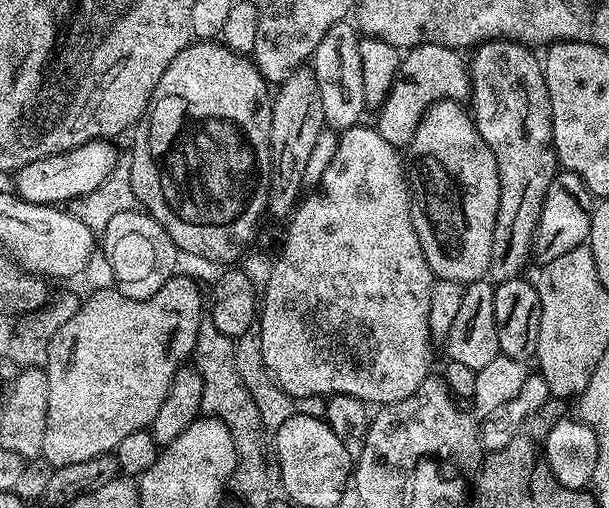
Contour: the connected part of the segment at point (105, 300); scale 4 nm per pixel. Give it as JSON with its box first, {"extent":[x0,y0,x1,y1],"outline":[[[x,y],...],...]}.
{"extent":[41,276,203,468],"outline":[[[174,276],[169,278],[167,284],[163,284],[163,288],[159,288],[159,292],[155,292],[155,296],[151,296],[148,300],[128,298],[115,288],[109,288],[109,290],[98,289],[96,291],[97,299],[92,301],[86,310],[80,311],[73,316],[67,324],[63,324],[59,332],[55,333],[49,344],[50,351],[47,355],[47,364],[43,367],[49,391],[47,392],[47,432],[43,432],[41,457],[50,466],[56,468],[67,464],[80,464],[81,461],[91,460],[95,456],[113,454],[118,444],[127,436],[131,436],[131,432],[139,432],[151,426],[155,416],[159,413],[159,407],[163,405],[163,400],[171,388],[171,380],[175,376],[175,372],[182,369],[184,362],[181,361],[188,354],[190,357],[197,349],[197,332],[201,323],[199,310],[201,308],[202,311],[203,302],[201,306],[201,296],[196,284],[189,278],[181,277]]]}

